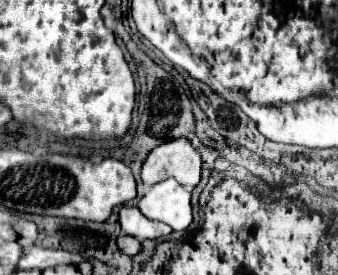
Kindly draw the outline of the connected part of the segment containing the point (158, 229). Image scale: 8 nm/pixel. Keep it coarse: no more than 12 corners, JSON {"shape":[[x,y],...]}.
{"shape":[[121,207],[125,235],[165,239],[169,225],[143,217],[137,207]]}

